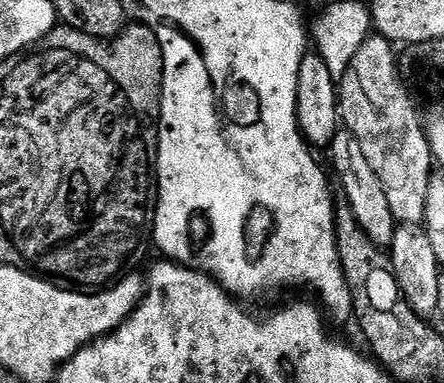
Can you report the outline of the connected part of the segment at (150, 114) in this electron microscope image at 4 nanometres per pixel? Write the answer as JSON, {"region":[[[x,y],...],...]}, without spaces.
{"region":[[[130,25],[117,35],[112,42],[97,39],[88,33],[80,33],[75,27],[55,26],[48,38],[53,44],[66,46],[70,51],[79,52],[90,60],[98,62],[115,79],[122,83],[126,94],[133,99],[133,108],[137,109],[150,125],[161,124],[162,121],[162,78],[164,77],[164,53],[156,33],[151,27]]]}

